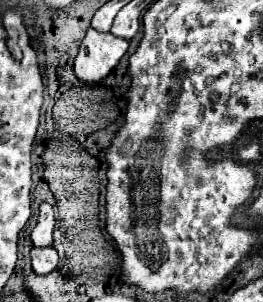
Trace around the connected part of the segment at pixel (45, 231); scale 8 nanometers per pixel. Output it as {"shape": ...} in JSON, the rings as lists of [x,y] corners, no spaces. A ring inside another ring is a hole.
{"shape":[[[50,203],[40,205],[40,215],[38,223],[32,229],[30,237],[36,247],[50,247],[52,245],[52,231],[54,231],[54,207]]]}

